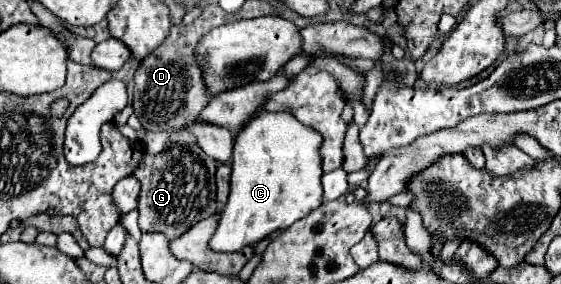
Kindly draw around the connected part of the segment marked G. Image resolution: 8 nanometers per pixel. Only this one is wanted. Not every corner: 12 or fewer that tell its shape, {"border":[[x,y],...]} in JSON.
{"border":[[145,154],[139,228],[167,240],[213,216],[207,154]]}

